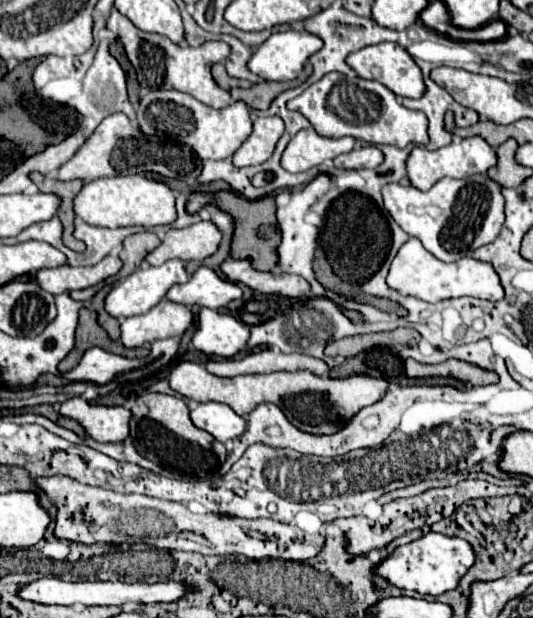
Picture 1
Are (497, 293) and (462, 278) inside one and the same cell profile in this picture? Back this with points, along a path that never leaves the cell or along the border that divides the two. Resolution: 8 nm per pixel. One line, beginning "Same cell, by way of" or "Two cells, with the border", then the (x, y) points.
Same cell, by way of (479, 286)

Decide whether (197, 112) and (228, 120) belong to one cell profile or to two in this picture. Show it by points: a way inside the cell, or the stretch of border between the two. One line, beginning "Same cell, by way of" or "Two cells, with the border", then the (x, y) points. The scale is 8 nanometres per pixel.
Same cell, by way of (213, 123)

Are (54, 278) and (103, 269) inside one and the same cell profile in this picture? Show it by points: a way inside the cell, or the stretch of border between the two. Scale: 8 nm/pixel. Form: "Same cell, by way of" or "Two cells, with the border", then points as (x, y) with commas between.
Same cell, by way of (78, 271)

